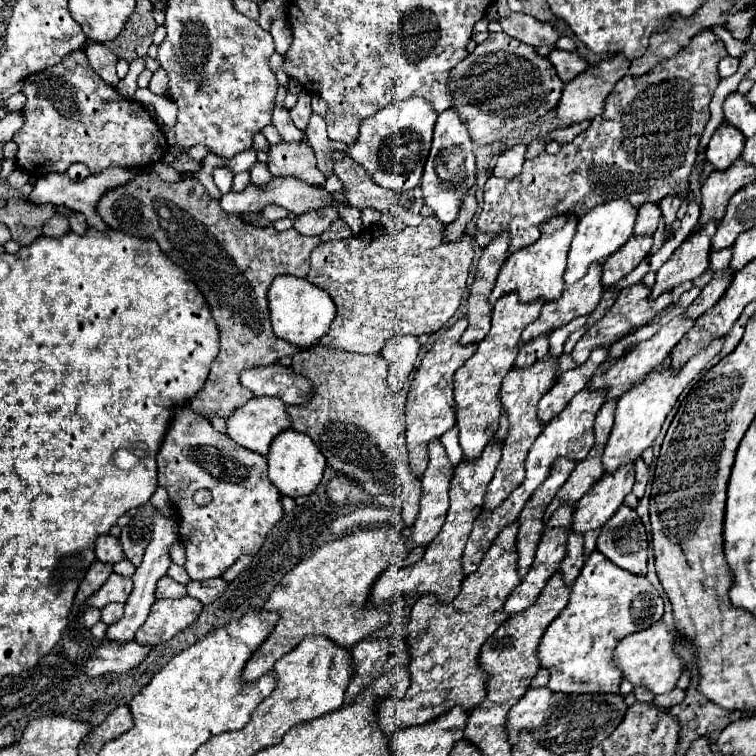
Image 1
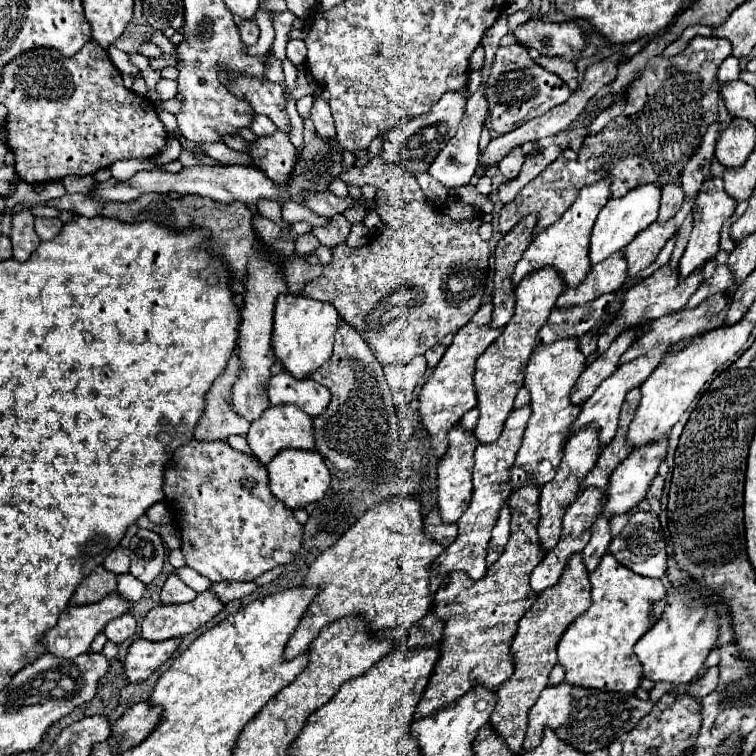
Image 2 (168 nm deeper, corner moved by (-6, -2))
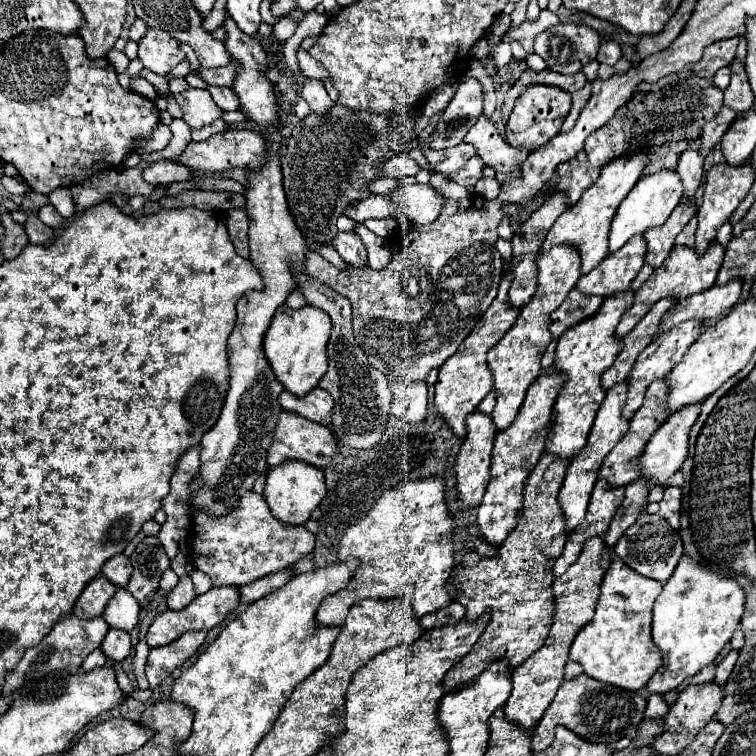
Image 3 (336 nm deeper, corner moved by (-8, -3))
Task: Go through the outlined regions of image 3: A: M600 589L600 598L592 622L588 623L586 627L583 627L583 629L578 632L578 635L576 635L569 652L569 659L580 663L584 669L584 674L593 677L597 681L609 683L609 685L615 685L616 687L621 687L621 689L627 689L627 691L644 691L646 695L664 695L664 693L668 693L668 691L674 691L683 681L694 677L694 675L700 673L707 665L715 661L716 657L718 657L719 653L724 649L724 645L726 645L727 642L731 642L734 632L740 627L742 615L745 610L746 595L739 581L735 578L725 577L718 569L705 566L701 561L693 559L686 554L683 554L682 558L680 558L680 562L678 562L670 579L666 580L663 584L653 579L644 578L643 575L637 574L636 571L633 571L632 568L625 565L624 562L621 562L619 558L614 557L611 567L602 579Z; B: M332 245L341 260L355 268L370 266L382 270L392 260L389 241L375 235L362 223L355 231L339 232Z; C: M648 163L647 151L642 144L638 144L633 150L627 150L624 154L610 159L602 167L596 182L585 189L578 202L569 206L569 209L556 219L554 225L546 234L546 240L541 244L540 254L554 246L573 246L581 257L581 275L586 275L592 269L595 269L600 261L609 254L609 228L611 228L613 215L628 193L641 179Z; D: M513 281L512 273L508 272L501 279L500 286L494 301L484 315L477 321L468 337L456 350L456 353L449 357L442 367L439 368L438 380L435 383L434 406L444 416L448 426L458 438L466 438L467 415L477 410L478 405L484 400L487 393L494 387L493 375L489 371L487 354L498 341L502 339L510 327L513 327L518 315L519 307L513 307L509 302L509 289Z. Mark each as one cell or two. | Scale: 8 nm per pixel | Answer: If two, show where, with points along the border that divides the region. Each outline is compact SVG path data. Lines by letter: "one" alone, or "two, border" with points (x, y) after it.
A: two, border (663, 584), (652, 605), (651, 623), (652, 640), (662, 662), (644, 690)
B: two, border (355, 231), (367, 250), (367, 263), (369, 265)
C: one
D: one

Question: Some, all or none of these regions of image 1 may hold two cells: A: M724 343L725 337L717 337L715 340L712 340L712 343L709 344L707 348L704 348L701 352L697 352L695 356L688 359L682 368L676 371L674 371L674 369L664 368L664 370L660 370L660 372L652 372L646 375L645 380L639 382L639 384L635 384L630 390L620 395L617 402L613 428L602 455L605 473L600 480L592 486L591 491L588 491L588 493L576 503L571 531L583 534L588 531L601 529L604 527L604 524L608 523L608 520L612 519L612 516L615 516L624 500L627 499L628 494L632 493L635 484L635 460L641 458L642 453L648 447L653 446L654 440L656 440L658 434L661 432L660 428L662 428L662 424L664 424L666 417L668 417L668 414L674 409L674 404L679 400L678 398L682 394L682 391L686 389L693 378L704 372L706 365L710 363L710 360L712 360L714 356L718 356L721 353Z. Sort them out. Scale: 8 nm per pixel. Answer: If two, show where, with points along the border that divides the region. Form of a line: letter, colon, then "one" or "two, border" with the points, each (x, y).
A: two, border (634, 462), (620, 464), (612, 472), (605, 473)

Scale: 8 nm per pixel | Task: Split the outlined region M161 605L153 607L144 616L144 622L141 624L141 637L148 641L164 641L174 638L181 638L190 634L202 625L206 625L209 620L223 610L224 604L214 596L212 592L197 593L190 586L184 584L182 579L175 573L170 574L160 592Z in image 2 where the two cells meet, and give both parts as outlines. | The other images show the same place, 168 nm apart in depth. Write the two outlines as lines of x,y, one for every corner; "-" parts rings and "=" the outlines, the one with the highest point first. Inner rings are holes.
175,573
170,574
160,592
161,604
184,604
196,599
197,592
184,584
=
212,592
197,593
196,599
184,604
161,604
144,616
141,637
164,641
190,634
223,610
224,604

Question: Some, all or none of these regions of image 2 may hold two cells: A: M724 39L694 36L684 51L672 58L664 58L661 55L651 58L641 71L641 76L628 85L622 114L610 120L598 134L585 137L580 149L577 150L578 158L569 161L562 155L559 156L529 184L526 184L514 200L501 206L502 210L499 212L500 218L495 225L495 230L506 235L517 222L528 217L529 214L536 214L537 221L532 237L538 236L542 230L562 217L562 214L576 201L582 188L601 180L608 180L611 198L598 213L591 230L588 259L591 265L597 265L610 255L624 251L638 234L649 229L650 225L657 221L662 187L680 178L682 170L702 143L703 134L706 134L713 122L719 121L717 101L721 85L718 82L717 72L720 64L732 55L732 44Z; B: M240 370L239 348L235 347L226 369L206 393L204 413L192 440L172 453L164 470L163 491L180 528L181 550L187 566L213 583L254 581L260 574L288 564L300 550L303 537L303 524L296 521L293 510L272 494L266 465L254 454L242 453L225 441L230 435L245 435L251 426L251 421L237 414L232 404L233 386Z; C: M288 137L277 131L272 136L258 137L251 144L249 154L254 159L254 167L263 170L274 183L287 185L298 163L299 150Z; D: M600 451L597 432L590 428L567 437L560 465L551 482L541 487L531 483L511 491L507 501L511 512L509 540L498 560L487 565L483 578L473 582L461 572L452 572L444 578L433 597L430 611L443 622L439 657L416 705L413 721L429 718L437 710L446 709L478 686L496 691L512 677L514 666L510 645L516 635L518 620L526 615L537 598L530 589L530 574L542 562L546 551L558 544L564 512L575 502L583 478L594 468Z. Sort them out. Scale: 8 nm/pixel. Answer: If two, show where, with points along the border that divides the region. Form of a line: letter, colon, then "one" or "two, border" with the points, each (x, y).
A: two, border (661, 188), (654, 184), (639, 185), (620, 197), (611, 197)
B: two, border (193, 437), (198, 440), (224, 440)
C: one
D: two, border (540, 487), (537, 502), (538, 519), (536, 532), (539, 545), (545, 551)

